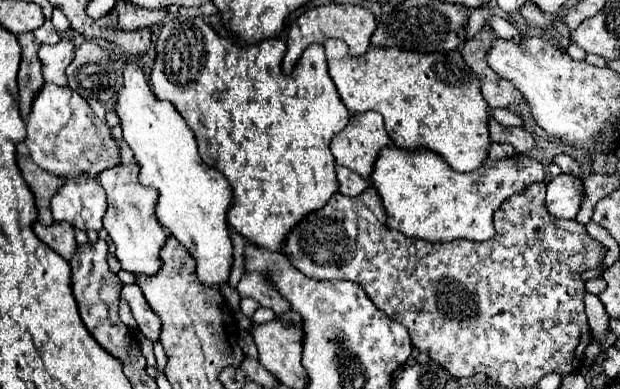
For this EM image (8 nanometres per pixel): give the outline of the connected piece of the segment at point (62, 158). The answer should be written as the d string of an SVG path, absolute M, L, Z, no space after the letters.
M46 82L42 92L36 96L36 100L32 104L32 110L30 110L28 118L26 118L26 128L28 128L26 146L30 148L32 160L42 170L46 170L46 172L50 172L54 176L74 180L80 174L84 174L88 178L96 178L102 170L120 164L120 148L118 148L116 140L112 138L112 132L110 132L108 124L104 120L100 120L98 116L94 116L88 102L68 86L56 86L56 84Z

